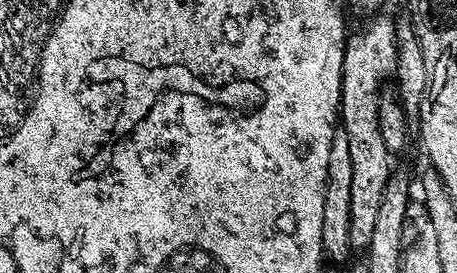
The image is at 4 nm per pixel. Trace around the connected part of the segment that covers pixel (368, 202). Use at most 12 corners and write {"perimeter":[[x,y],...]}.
{"perimeter":[[397,23],[344,43],[338,122],[350,144],[349,244],[367,251],[390,155],[378,128]]}

